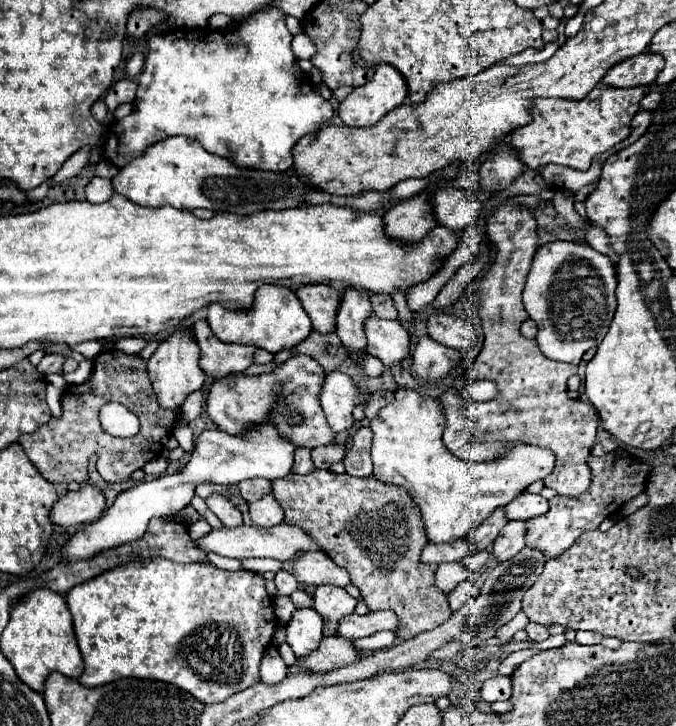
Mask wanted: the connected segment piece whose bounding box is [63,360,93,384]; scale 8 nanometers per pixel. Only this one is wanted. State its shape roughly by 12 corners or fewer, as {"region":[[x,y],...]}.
{"region":[[91,360],[75,372],[63,374],[67,384],[83,384],[93,372]]}

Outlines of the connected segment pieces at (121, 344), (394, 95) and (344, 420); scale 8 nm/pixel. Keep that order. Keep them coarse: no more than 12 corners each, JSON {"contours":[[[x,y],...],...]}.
{"contours":[[[143,338],[117,340],[115,348],[125,354],[139,354],[147,342]],[[379,64],[337,114],[345,126],[373,126],[407,98],[405,78]],[[339,370],[319,396],[335,432],[353,426],[351,412],[367,394]]]}

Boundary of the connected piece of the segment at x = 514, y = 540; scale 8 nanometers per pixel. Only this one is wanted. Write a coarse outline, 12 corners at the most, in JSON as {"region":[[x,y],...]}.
{"region":[[513,520],[493,542],[497,562],[525,546],[525,522]]}

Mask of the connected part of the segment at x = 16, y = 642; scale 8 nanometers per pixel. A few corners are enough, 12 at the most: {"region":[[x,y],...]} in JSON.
{"region":[[37,588],[13,604],[1,652],[19,680],[79,678],[65,598]]}

